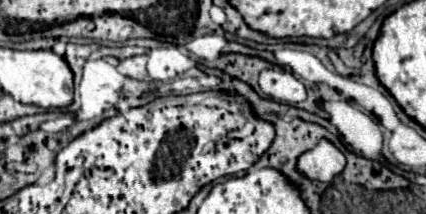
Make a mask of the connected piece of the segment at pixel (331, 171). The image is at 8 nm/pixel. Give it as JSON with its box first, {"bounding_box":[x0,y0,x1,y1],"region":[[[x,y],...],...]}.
{"bounding_box":[297,139,347,181],"region":[[[321,139],[315,149],[299,157],[297,169],[305,173],[309,179],[331,181],[337,173],[345,169],[345,165],[347,165],[345,155],[331,141]]]}

